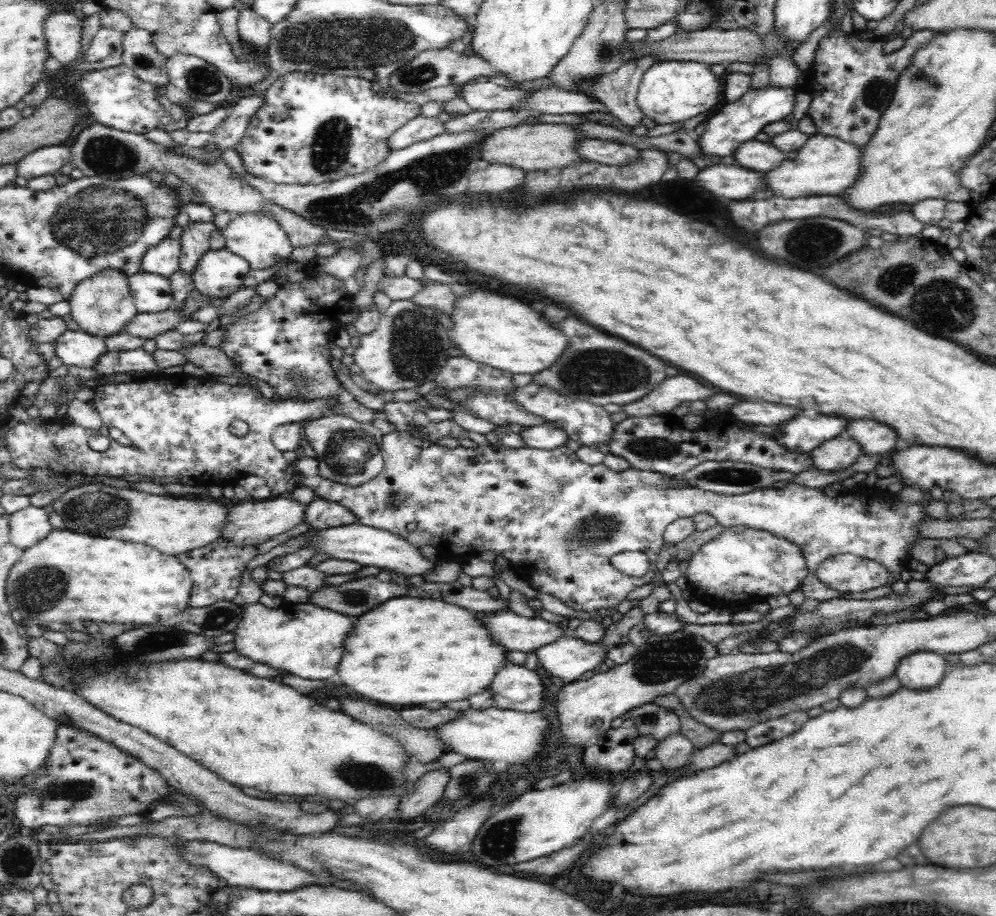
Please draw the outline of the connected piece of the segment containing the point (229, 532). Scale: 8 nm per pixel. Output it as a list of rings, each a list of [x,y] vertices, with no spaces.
[[[290,494],[272,497],[264,501],[247,499],[247,502],[231,508],[221,539],[239,546],[266,542],[273,536],[278,536],[278,534],[282,534],[282,532],[302,523],[305,506],[290,499]]]

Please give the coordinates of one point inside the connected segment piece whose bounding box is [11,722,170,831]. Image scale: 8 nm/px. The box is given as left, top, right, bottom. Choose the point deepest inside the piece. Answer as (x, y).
(85, 780)

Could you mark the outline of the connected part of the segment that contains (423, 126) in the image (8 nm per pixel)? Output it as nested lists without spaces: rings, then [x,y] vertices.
[[[420,114],[418,118],[408,120],[404,126],[396,129],[396,132],[392,132],[392,136],[389,136],[386,143],[392,151],[402,150],[415,142],[434,138],[443,132],[442,124],[438,124],[434,118],[424,118]]]

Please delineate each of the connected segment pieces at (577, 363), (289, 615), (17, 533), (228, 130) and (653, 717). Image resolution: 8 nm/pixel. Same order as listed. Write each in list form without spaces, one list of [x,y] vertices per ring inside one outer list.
[[[574,316],[562,322],[548,322],[568,336],[568,348],[550,367],[532,375],[534,384],[543,384],[554,389],[560,396],[572,400],[584,400],[590,404],[625,405],[652,392],[666,380],[667,363],[652,354],[614,336],[602,334],[596,328],[580,322]]]
[[[258,601],[244,604],[240,622],[233,630],[233,650],[250,660],[304,680],[328,680],[336,674],[336,666],[346,647],[346,636],[354,627],[354,620],[311,602],[300,603],[297,611],[286,612],[280,607],[270,609]]]
[[[28,505],[10,515],[9,539],[24,550],[42,540],[53,529],[48,513],[42,507]]]
[[[265,92],[248,97],[242,97],[238,102],[228,107],[228,116],[212,132],[193,133],[177,129],[169,132],[174,142],[185,147],[232,149],[241,141],[249,123],[249,118],[259,110],[265,99]]]
[[[653,702],[638,706],[629,712],[638,737],[644,736],[644,734],[652,734],[651,737],[660,743],[668,734],[674,734],[681,729],[678,715],[666,711],[664,707]]]

